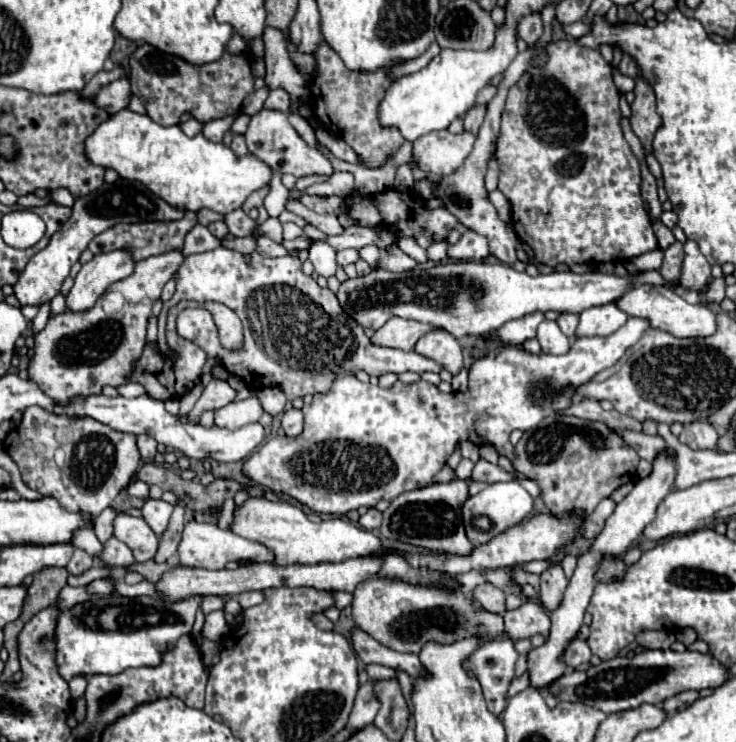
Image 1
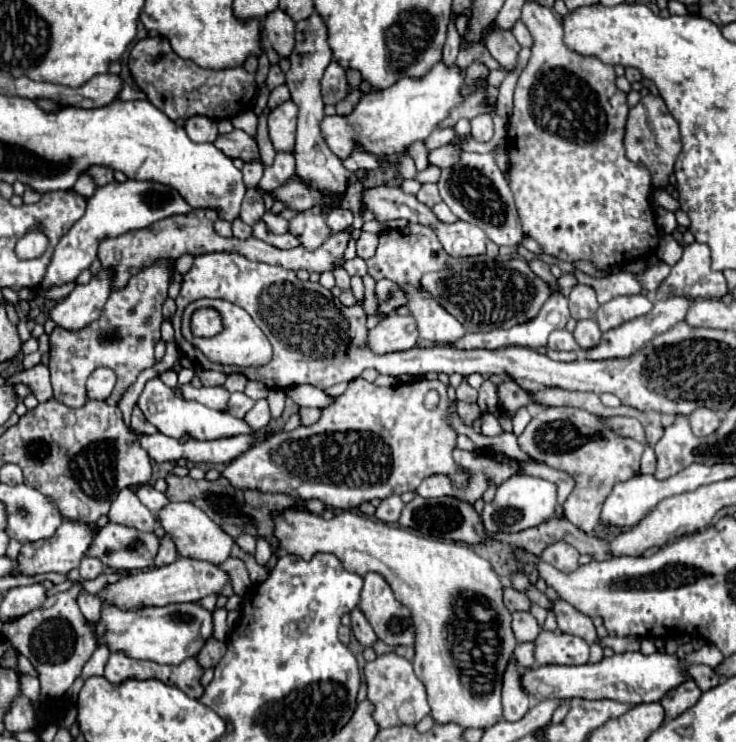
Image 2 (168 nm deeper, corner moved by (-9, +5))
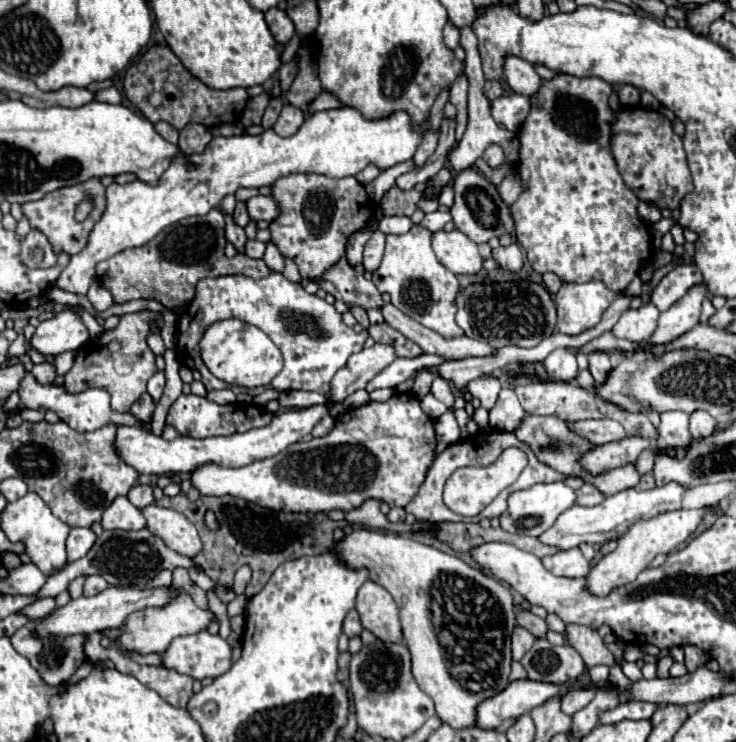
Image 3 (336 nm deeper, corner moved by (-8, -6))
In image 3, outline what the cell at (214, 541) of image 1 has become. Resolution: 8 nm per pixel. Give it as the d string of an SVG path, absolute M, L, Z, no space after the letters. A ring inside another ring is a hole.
M150 504L142 508L142 514L146 518L146 528L152 534L160 536L164 544L168 544L168 548L172 548L174 552L180 552L188 558L194 558L200 552L202 542L196 532L196 526L180 512Z

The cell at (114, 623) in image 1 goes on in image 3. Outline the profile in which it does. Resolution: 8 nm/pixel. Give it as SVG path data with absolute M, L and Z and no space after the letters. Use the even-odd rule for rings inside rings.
M204 630L172 640L170 648L162 654L162 660L166 668L174 668L180 674L188 674L198 680L216 678L230 670L232 648L220 636L212 636Z

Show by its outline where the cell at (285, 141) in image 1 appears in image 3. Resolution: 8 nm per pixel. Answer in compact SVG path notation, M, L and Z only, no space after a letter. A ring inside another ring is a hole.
M286 104L282 108L282 112L280 112L278 122L274 124L274 132L280 134L280 136L292 136L292 134L298 132L302 122L304 122L304 112L300 108L296 108L296 106Z

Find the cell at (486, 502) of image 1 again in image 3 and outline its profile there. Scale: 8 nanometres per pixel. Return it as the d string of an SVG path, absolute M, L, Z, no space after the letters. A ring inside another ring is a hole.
M564 482L534 484L532 488L514 492L508 498L508 510L504 512L504 516L500 516L500 526L508 532L526 534L526 536L540 536L556 522L560 512L572 508L574 504L576 504L576 492L570 486L566 486Z

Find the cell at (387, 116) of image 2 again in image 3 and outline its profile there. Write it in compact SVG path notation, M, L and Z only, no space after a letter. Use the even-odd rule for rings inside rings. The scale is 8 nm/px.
M344 106L308 116L302 128L288 138L278 136L270 128L258 136L240 134L230 138L212 138L202 154L186 156L178 152L156 186L142 180L108 186L108 206L102 220L90 232L88 246L70 258L68 266L56 280L56 286L72 294L86 294L96 278L96 262L126 248L148 244L162 228L176 224L182 218L208 214L212 208L220 206L224 196L234 194L238 188L272 186L276 180L296 172L344 178L356 176L368 164L376 164L386 170L394 164L406 162L414 156L426 130L430 130L430 122L412 124L406 112L394 112L384 120L372 122L366 120L356 108Z

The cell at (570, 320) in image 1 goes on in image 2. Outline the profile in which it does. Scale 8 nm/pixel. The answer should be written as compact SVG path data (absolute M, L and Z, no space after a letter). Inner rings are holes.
M581 319L581 321L577 321L573 335L575 335L575 341L579 343L581 349L591 349L601 339L601 331L599 331L595 319Z

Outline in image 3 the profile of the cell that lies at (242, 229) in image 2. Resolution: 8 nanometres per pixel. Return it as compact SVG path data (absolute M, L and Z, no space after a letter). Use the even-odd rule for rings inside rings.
M248 240L248 244L246 244L246 254L250 258L262 258L264 250L266 250L266 244L258 242L258 240Z

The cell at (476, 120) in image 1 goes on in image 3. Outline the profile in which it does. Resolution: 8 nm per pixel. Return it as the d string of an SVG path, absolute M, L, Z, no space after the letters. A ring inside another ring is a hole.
M492 144L492 148L486 148L486 152L484 152L482 158L484 158L486 164L492 166L492 168L498 168L498 166L502 166L502 164L506 162L504 152L502 152L502 148L500 148L498 144Z

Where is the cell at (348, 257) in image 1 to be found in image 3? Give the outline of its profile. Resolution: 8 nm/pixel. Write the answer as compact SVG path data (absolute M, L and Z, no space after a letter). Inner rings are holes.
M376 230L364 248L364 262L362 264L364 264L366 272L374 272L380 266L382 254L384 254L384 234L380 230Z

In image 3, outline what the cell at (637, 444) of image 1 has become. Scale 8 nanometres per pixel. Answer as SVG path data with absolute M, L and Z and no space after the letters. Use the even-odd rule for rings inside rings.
M598 418L598 420L578 420L570 424L570 430L574 430L578 436L586 438L592 444L606 444L612 440L620 440L620 436L626 436L626 430L610 418Z

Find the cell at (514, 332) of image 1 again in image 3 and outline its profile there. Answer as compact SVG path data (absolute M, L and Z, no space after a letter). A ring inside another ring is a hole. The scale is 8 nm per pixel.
M422 354L418 358L396 358L390 366L386 366L380 374L376 374L366 390L378 390L378 388L396 388L398 384L402 384L404 380L408 380L410 376L416 374L416 370L420 370L422 366L436 366L444 362L442 356L434 356L434 354Z

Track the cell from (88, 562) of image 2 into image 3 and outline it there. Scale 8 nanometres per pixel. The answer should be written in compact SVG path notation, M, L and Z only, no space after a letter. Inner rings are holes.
M86 576L86 584L84 584L84 596L94 596L102 590L108 588L108 582L102 576Z

